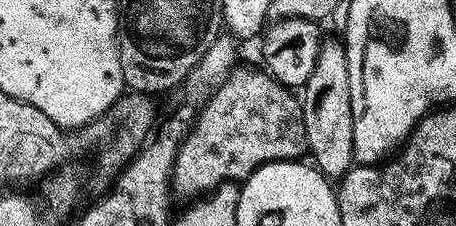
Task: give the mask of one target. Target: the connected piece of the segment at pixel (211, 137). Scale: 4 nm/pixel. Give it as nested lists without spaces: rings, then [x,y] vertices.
[[[260,67],[235,68],[212,89],[211,95],[204,101],[205,109],[196,113],[191,131],[181,142],[171,177],[171,192],[174,197],[197,198],[226,182],[244,181],[263,164],[274,160],[297,160],[306,155],[302,101],[298,97],[296,100],[293,97],[296,95],[290,89]]]

